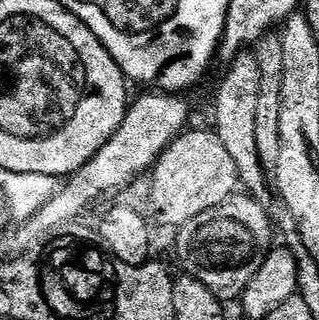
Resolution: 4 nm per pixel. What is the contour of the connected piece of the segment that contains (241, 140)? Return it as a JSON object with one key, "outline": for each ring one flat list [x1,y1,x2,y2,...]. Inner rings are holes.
{"outline":[[252,51,242,52,227,66,226,71,216,93,214,130,222,139,228,154,232,156,232,165,236,170,239,184,251,195,251,198,266,207,269,206,274,195,268,189,268,181,264,173,266,169,256,146,257,98,260,95,260,67,257,54]]}

